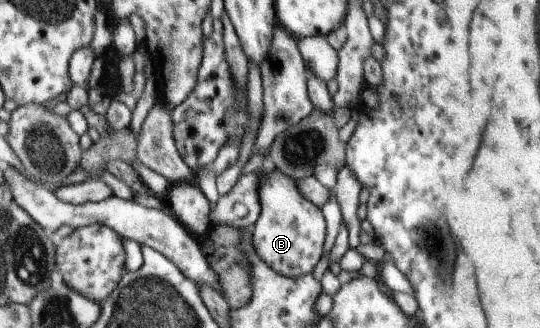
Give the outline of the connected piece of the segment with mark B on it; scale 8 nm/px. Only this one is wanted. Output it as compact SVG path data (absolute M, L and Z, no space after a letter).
M273 169L273 172L261 176L257 182L260 212L251 228L255 254L261 256L269 268L282 276L295 278L310 274L322 256L325 222L321 210L305 200L299 194L295 181L285 178L279 170Z

